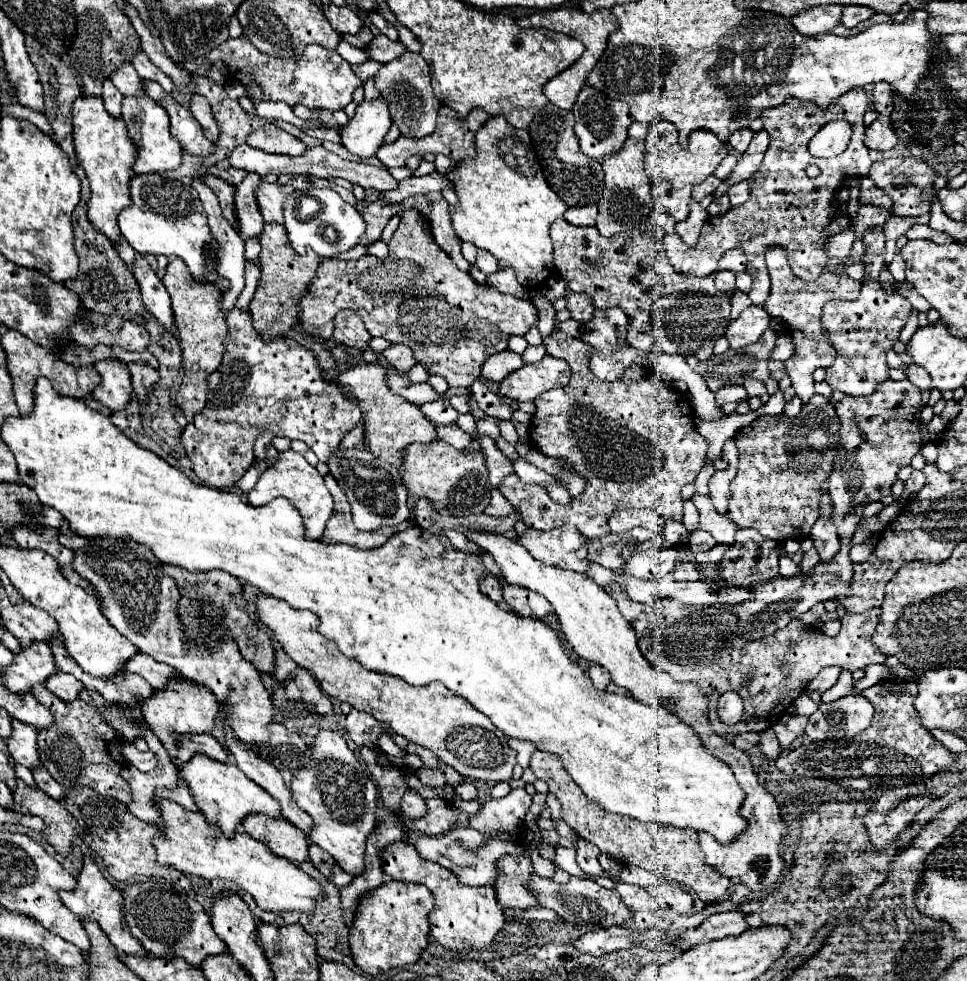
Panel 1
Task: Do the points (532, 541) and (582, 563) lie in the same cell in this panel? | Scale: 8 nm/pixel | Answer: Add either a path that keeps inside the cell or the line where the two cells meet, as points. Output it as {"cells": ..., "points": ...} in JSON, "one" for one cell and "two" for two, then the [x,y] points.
{"cells":"one","points":[[542,541],[568,559]]}

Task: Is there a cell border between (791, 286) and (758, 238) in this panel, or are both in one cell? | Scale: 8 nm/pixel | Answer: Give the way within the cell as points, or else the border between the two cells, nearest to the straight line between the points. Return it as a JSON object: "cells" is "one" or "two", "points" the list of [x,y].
{"cells":"two","points":[[770,290],[771,278],[765,263],[765,253],[772,246],[783,246],[785,251],[787,251],[787,259],[792,272],[798,278],[810,281]]}

